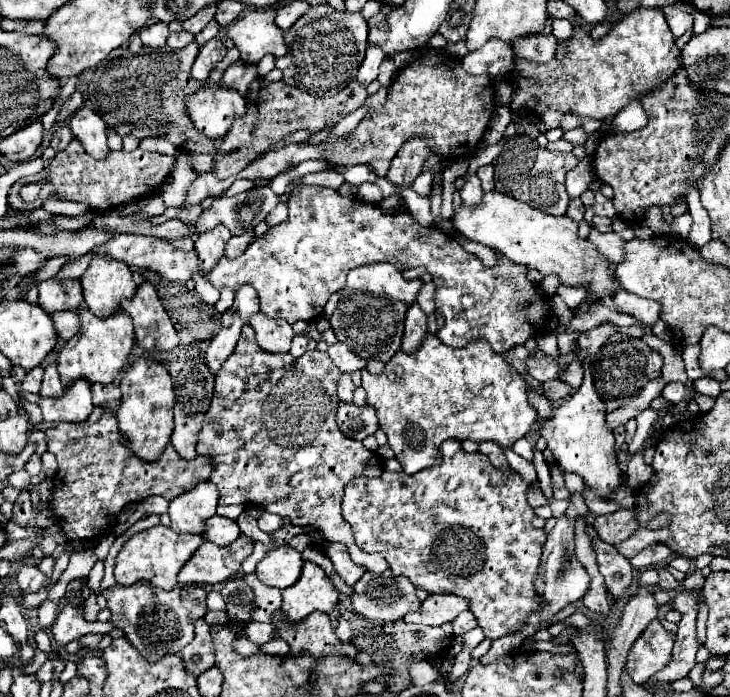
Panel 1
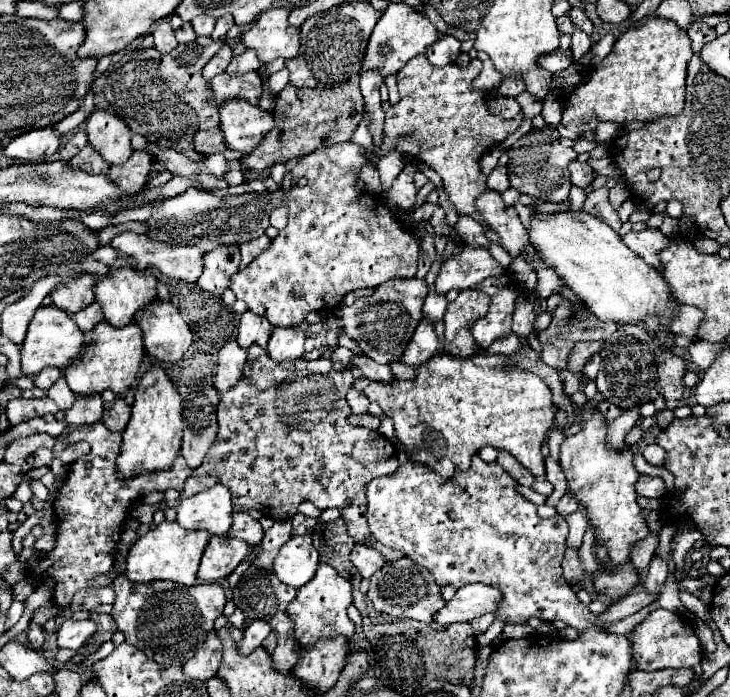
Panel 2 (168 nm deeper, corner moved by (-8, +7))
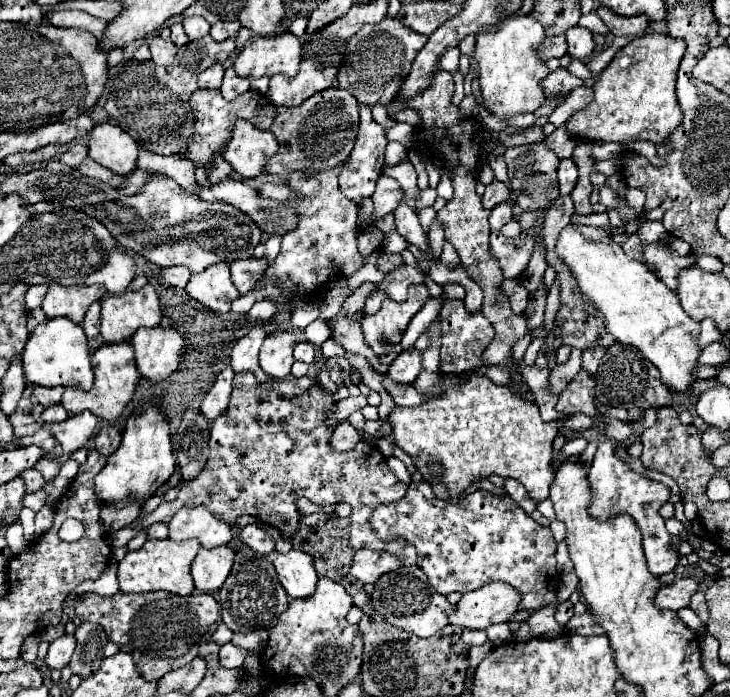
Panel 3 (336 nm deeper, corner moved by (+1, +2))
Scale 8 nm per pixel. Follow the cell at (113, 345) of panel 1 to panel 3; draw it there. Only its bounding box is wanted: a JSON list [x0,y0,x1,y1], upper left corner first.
[61,341,139,421]

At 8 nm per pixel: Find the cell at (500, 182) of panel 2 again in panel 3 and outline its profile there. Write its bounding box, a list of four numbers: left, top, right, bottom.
[483,181,509,209]

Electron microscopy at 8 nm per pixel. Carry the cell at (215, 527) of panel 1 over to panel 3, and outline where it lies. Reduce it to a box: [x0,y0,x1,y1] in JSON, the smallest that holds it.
[237,525,275,555]

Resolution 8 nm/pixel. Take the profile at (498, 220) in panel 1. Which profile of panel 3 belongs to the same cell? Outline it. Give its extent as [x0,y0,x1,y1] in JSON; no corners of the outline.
[555,223,701,391]

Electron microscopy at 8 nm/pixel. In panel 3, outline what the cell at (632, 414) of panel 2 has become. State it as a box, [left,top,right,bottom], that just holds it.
[589,439,677,575]

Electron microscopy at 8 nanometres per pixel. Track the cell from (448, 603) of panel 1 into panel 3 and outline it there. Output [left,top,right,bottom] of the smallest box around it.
[449,583,521,629]

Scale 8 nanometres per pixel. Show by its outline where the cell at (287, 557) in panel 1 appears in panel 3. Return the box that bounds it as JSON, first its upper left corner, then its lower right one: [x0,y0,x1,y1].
[275,549,317,597]

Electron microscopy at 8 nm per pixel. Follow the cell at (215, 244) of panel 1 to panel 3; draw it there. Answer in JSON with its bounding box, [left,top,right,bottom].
[185,263,239,313]

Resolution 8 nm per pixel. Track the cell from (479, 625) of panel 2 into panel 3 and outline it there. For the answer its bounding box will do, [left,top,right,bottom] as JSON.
[461,629,487,647]

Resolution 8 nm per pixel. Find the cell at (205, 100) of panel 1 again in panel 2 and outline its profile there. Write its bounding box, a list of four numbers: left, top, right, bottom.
[220,100,274,156]

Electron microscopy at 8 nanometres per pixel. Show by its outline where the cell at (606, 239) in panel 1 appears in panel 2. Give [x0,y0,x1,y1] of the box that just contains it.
[622,228,668,268]

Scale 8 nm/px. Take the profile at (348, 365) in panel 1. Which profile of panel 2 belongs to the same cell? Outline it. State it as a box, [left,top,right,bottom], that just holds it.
[354,356,394,384]

